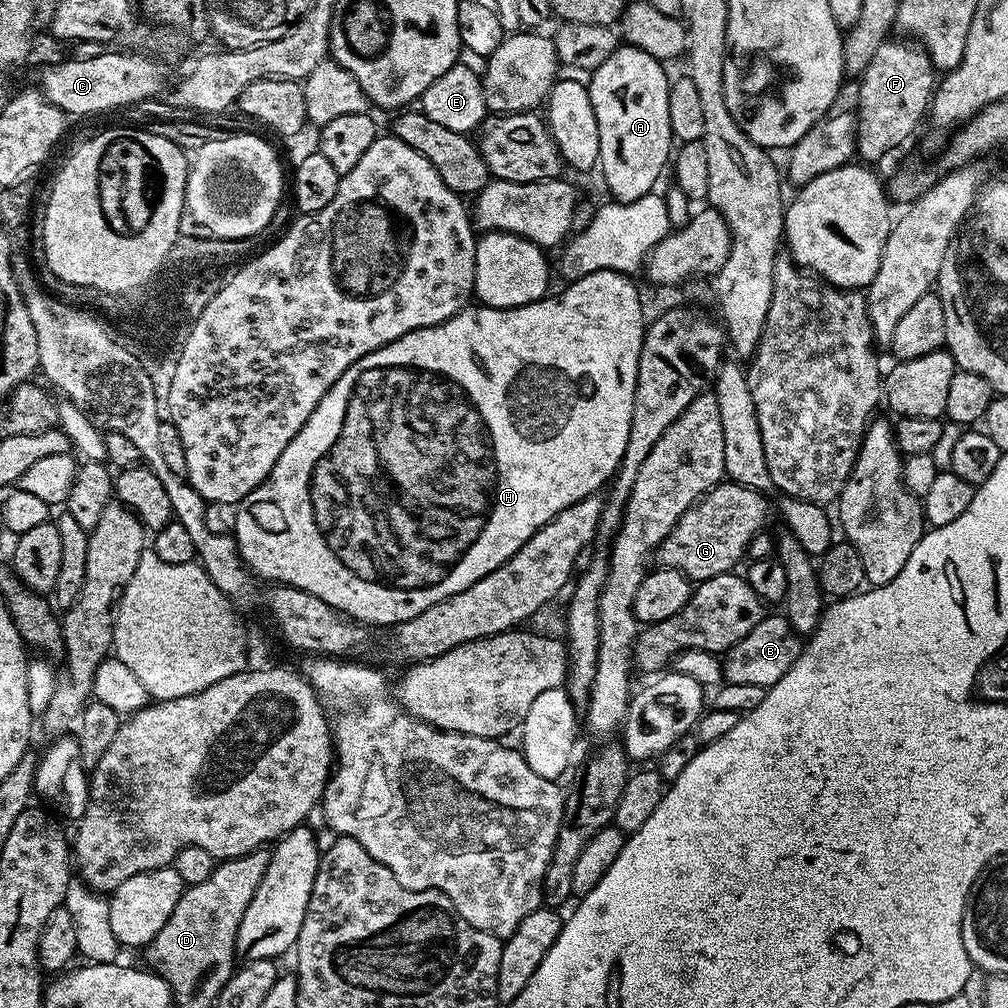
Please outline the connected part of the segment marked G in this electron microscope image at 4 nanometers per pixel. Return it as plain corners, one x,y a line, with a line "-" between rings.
721,482
705,492
682,518
666,534
654,556
659,567
673,568
693,582
709,580
718,574
733,571
736,563
745,559
750,538
754,538
765,527
768,520
768,504
763,491
746,485

